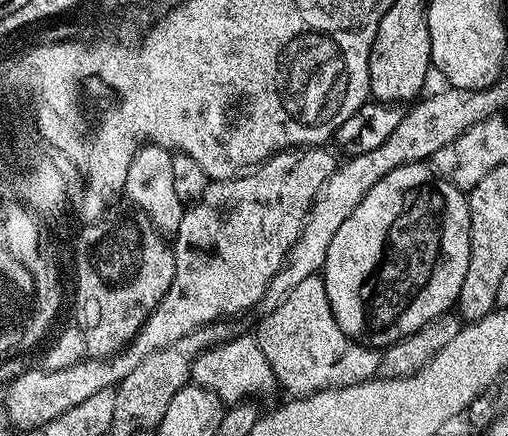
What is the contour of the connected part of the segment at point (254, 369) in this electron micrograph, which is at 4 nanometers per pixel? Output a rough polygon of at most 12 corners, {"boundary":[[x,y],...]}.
{"boundary":[[253,336],[199,353],[190,379],[225,403],[275,388]]}

